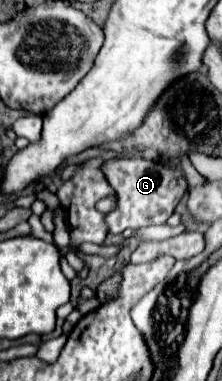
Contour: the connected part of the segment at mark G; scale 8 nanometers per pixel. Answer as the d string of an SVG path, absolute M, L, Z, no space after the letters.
M116 157L104 161L104 177L118 193L118 207L106 217L112 235L118 235L128 227L136 231L140 227L166 223L188 189L188 183L178 169L164 169L164 165L156 165L156 161L142 157Z

